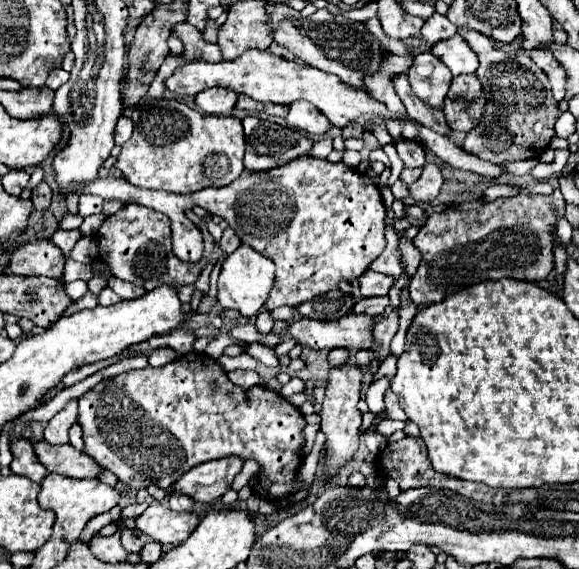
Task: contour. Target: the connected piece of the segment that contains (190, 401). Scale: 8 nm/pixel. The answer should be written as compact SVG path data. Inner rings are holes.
M189 353L159 369L147 365L145 369L123 373L113 379L113 385L125 391L131 401L99 401L103 395L101 391L93 389L79 399L77 423L83 429L85 453L93 457L103 469L109 469L127 487L143 489L155 485L161 489L169 489L169 485L173 485L177 477L181 477L195 465L223 457L239 457L243 461L253 459L259 463L261 469L251 489L263 499L277 501L303 487L299 469L303 463L301 449L305 445L305 419L299 409L287 403L279 393L265 387L251 387L247 401L247 393L241 387L233 385L219 363L205 357L205 353ZM211 381L215 381L217 391L209 389Z

